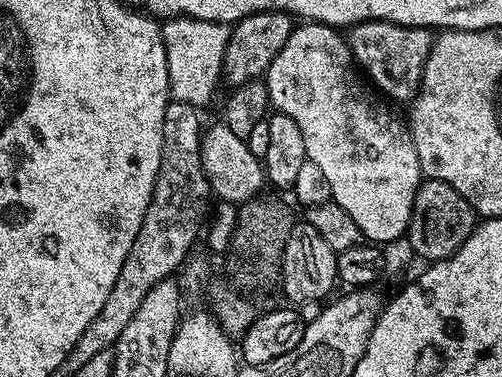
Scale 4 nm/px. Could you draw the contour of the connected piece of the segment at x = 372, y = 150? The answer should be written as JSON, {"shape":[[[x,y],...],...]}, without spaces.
{"shape":[[[305,20],[294,25],[291,36],[287,36],[287,44],[283,44],[275,60],[271,60],[263,81],[272,109],[291,116],[291,120],[299,124],[306,159],[323,171],[327,184],[331,184],[332,201],[337,202],[339,208],[343,208],[343,212],[355,220],[355,224],[359,224],[362,239],[384,244],[402,237],[409,228],[415,192],[423,181],[419,156],[415,152],[408,125],[402,119],[400,122],[363,81],[349,50],[346,35],[340,29],[324,26],[322,22]]]}

